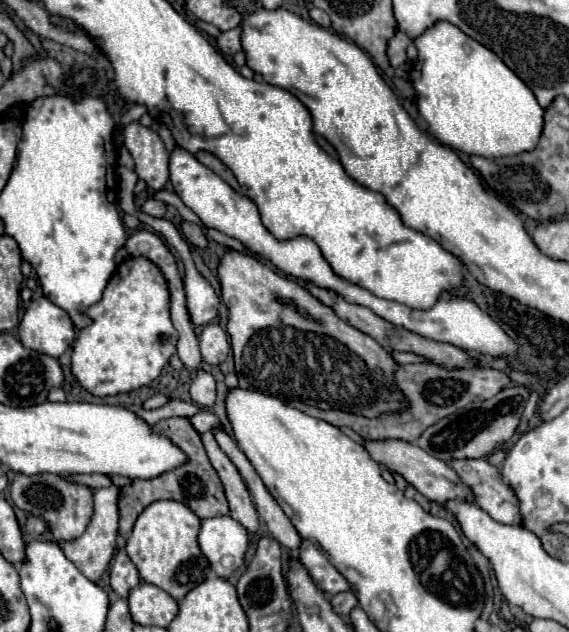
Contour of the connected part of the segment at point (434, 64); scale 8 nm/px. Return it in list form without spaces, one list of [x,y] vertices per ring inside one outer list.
[[[436,23],[414,43],[422,65],[418,113],[440,143],[482,157],[516,155],[538,145],[544,109],[500,57],[448,23]]]

